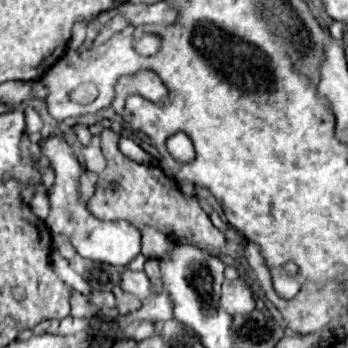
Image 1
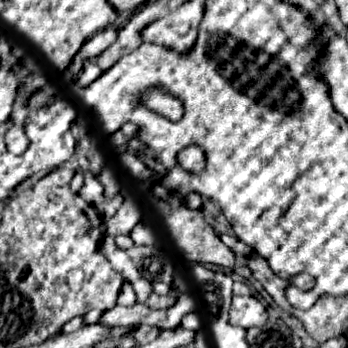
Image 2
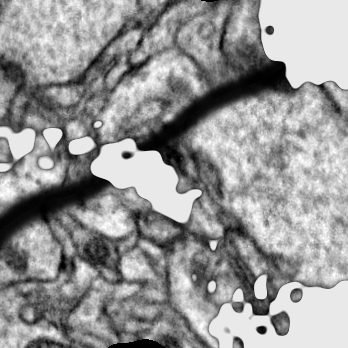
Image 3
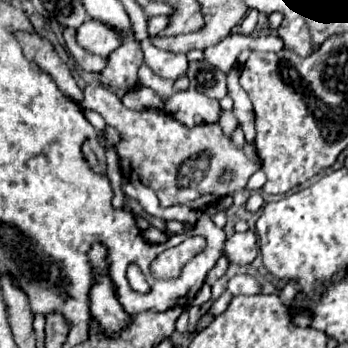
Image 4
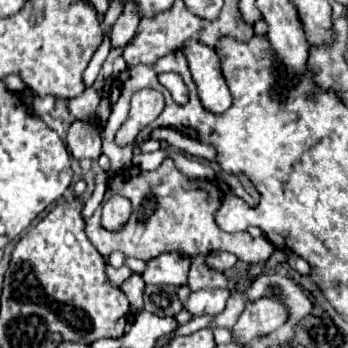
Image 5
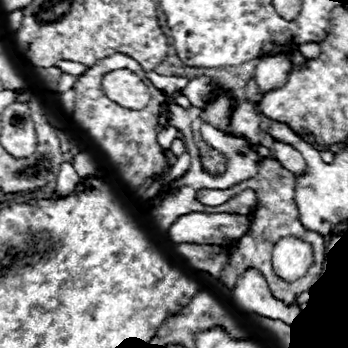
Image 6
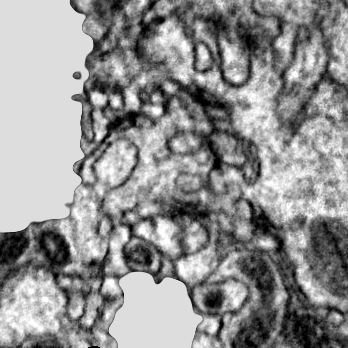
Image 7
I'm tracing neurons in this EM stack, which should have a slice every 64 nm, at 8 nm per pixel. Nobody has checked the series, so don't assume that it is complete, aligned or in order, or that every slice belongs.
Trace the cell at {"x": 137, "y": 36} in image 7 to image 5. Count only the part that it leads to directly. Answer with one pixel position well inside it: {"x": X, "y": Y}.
{"x": 83, "y": 107}

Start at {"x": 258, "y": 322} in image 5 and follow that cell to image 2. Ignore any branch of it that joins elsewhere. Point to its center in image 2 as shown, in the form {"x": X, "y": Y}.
{"x": 249, "y": 312}

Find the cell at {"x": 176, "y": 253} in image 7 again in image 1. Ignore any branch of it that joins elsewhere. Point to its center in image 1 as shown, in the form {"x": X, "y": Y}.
{"x": 118, "y": 243}

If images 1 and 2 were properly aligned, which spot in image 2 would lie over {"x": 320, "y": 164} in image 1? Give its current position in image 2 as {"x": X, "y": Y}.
{"x": 334, "y": 175}

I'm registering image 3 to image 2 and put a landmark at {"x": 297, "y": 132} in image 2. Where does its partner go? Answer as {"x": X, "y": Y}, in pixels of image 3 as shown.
{"x": 281, "y": 102}

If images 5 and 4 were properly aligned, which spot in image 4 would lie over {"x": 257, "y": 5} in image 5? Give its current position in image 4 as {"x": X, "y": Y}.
{"x": 34, "y": 335}

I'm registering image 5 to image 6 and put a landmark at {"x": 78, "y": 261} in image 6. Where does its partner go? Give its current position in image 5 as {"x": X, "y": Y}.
{"x": 342, "y": 214}

